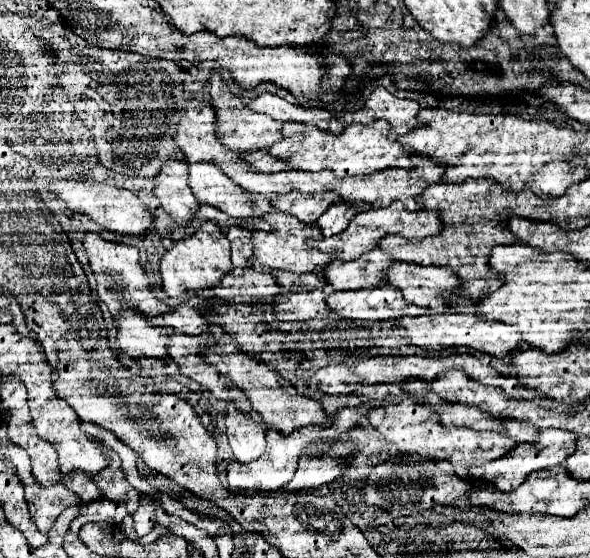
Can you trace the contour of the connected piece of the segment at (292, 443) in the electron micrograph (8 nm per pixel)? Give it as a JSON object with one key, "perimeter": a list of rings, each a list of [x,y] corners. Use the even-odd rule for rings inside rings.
{"perimeter":[[[270,431],[268,433],[268,447],[266,447],[266,453],[256,459],[256,461],[250,461],[248,465],[238,465],[238,461],[228,461],[226,465],[226,481],[232,489],[248,489],[248,491],[276,491],[280,489],[282,485],[286,485],[292,477],[294,477],[294,471],[298,467],[298,459],[304,451],[304,441],[298,433],[296,435],[290,435],[290,441],[280,437],[278,433]]]}

